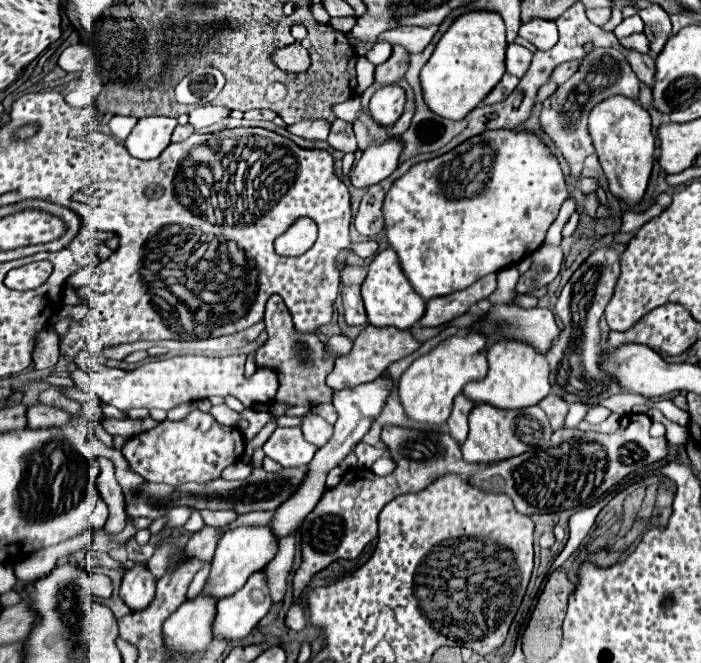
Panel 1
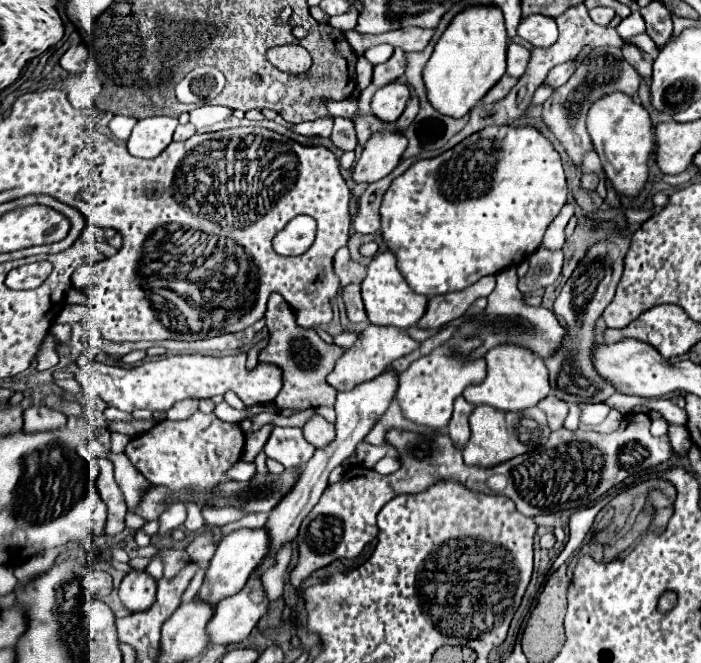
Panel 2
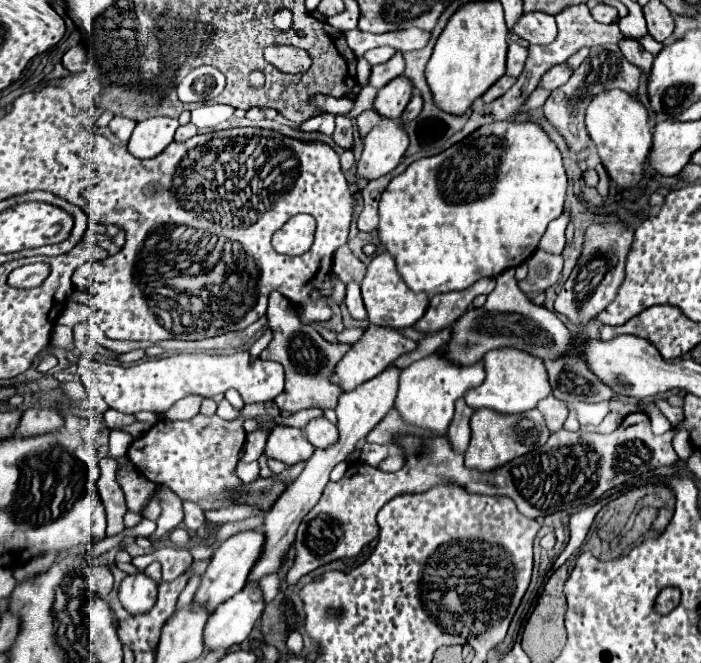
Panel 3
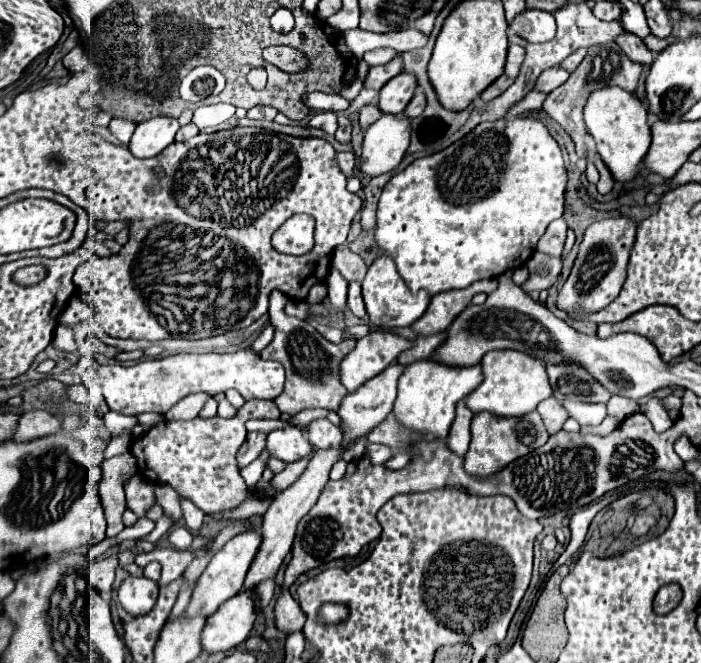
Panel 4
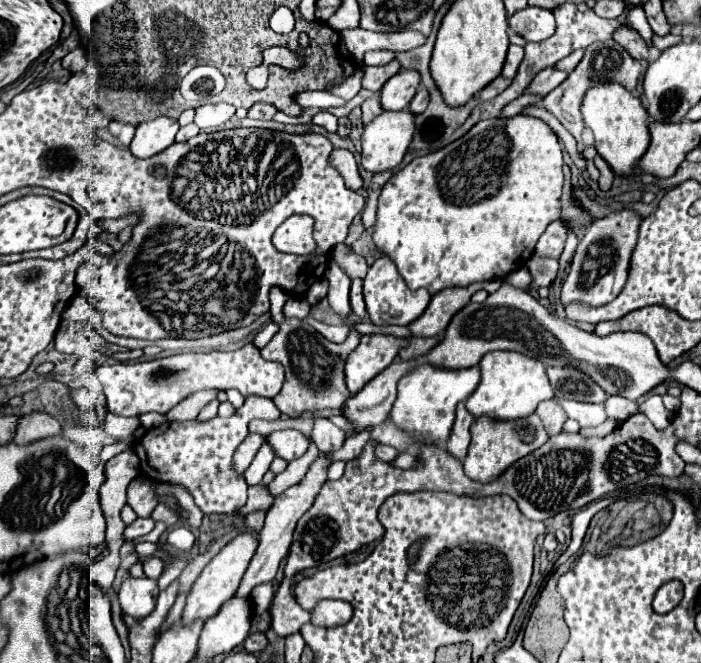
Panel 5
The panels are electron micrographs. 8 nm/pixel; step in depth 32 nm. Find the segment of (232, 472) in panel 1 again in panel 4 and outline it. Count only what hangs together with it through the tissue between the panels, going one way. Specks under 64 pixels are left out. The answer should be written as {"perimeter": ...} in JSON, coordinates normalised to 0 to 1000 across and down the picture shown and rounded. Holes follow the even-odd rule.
{"perimeter":[[[379,676],[371,682],[371,688],[359,697],[359,700],[354,700],[351,706],[345,706],[342,709],[342,715],[345,715],[345,721],[351,724],[351,730],[354,733],[362,733],[365,727],[371,727],[374,724],[374,712],[377,712],[377,706],[382,703],[382,694],[385,694],[388,688],[382,688],[382,682],[379,682]]]}

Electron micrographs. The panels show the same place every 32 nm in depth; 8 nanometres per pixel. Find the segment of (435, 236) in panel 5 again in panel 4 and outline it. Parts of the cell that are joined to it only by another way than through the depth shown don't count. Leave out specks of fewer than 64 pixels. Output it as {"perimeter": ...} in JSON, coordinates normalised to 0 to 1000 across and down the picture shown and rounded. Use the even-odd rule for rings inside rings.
{"perimeter":[[[739,175],[730,181],[716,178],[708,184],[688,184],[673,199],[668,199],[668,205],[662,205],[659,211],[642,217],[639,223],[633,223],[622,232],[593,238],[573,259],[568,259],[565,265],[556,268],[556,275],[548,281],[542,305],[539,305],[539,338],[536,338],[534,359],[536,359],[539,374],[548,377],[562,392],[571,416],[576,419],[576,425],[582,428],[582,434],[588,440],[596,440],[599,434],[605,434],[605,437],[611,437],[613,446],[619,446],[633,437],[665,434],[682,422],[710,419],[710,416],[722,413],[725,407],[736,407],[736,404],[748,401],[753,395],[753,389],[762,383],[762,371],[767,368],[779,341],[805,323],[805,287],[807,287],[807,259],[805,259],[802,226],[799,226],[796,214],[790,211],[790,205],[782,199],[782,193],[767,178]]]}

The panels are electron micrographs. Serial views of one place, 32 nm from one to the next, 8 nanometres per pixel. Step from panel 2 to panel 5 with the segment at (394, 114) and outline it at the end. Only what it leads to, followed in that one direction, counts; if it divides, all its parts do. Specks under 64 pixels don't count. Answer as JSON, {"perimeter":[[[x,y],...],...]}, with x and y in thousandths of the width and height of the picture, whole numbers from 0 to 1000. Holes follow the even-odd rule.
{"perimeter":[[[573,103],[562,118],[556,118],[545,130],[545,142],[542,142],[545,163],[548,166],[576,166],[576,163],[582,163],[596,130],[599,130],[599,112],[585,106],[585,103]]]}

